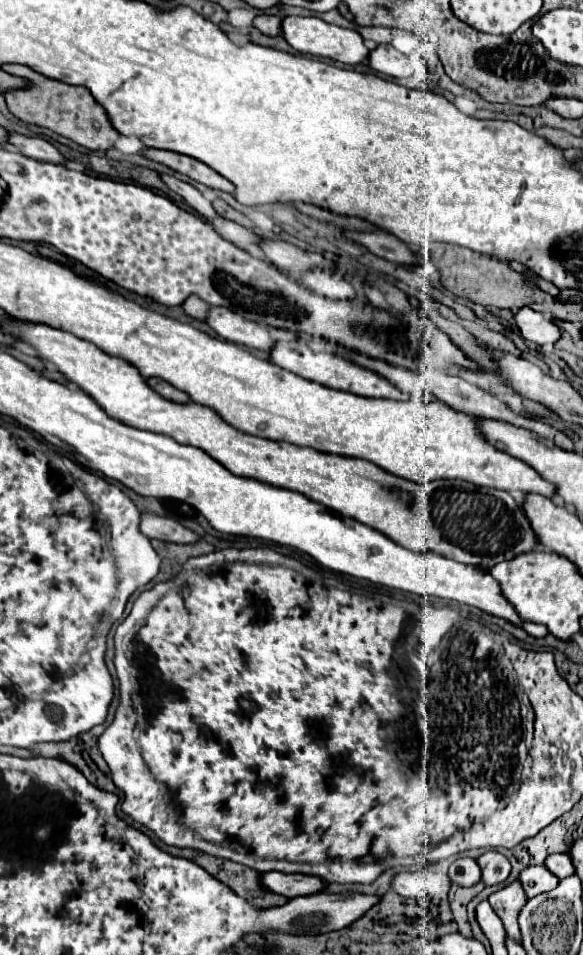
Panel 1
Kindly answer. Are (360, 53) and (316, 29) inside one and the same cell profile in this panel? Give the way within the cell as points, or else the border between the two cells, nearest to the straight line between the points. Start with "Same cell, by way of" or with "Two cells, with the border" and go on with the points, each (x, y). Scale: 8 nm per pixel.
Same cell, by way of (338, 32)

